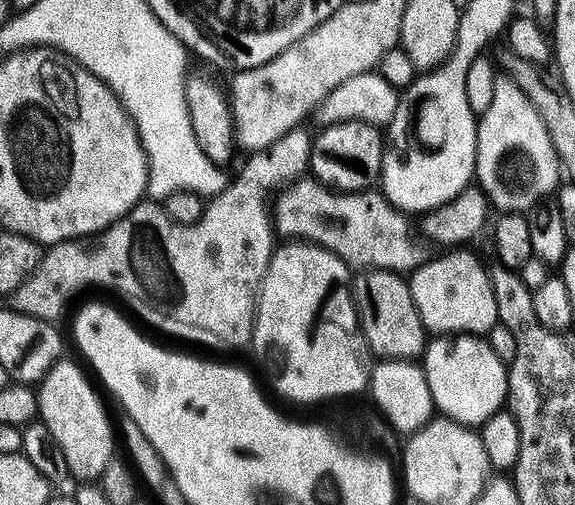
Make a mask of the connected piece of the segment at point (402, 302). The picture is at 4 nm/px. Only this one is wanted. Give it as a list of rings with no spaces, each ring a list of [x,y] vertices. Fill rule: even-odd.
[[[370,269],[355,274],[350,285],[356,305],[358,328],[364,334],[364,344],[377,358],[386,361],[416,361],[423,358],[426,330],[414,307],[412,286],[401,274],[385,269]]]

